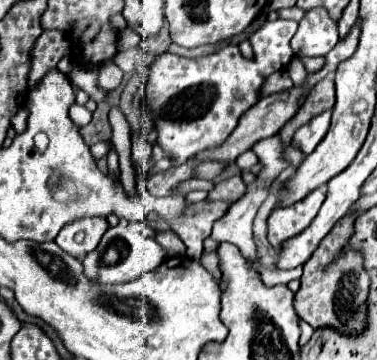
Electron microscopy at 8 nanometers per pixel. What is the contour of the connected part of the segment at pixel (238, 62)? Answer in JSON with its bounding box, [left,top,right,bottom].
[137,19,297,167]

